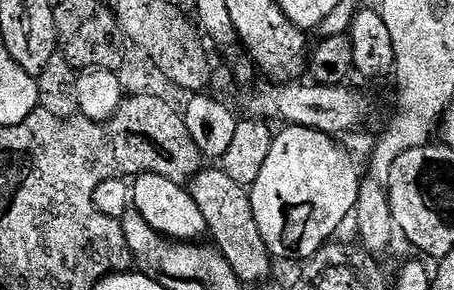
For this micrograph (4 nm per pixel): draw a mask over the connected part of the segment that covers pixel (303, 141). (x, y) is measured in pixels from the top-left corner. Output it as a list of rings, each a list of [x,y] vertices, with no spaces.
[[[285,125],[284,130],[275,135],[270,144],[270,156],[266,156],[266,164],[258,180],[250,187],[254,220],[258,220],[258,232],[262,232],[262,240],[266,240],[266,248],[273,259],[313,258],[329,241],[328,238],[356,209],[356,201],[360,195],[362,175],[356,171],[356,162],[339,146],[337,139],[331,134],[323,134],[314,128]]]

